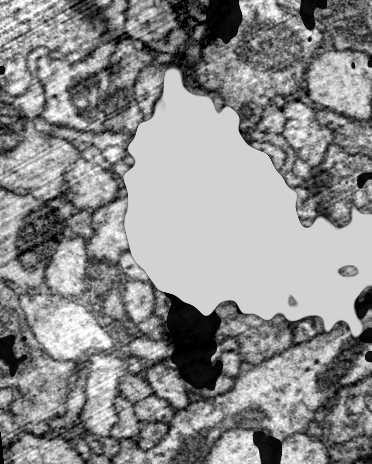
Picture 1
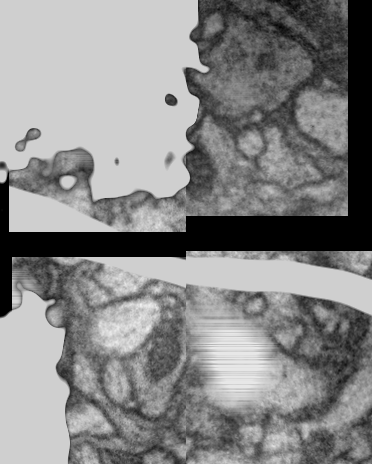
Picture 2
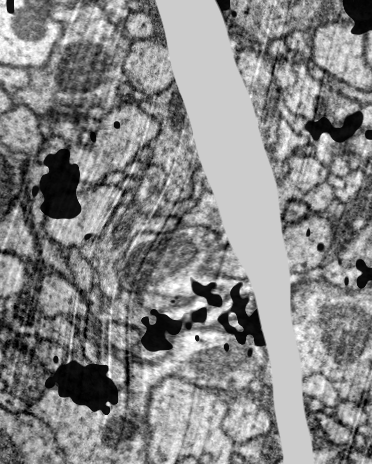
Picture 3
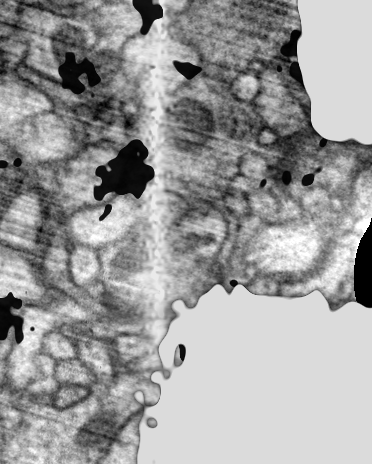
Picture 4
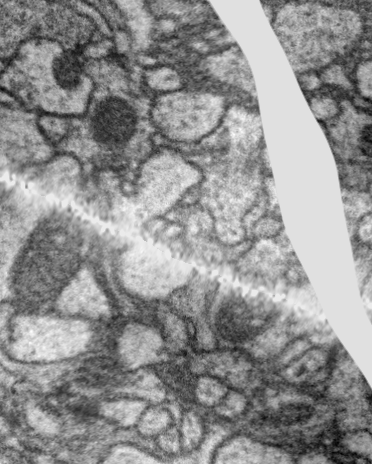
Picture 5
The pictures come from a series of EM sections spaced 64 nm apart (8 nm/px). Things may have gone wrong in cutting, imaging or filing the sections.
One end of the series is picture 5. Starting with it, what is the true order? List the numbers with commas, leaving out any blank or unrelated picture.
5, 3, 2, 4, 1

